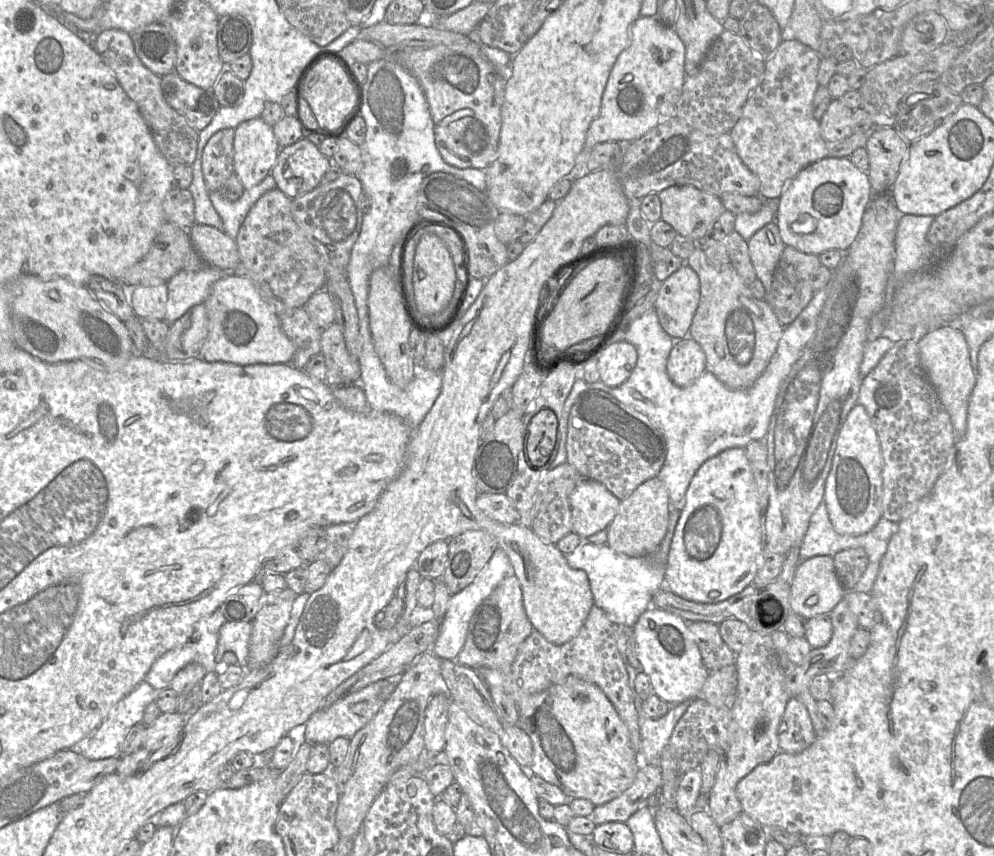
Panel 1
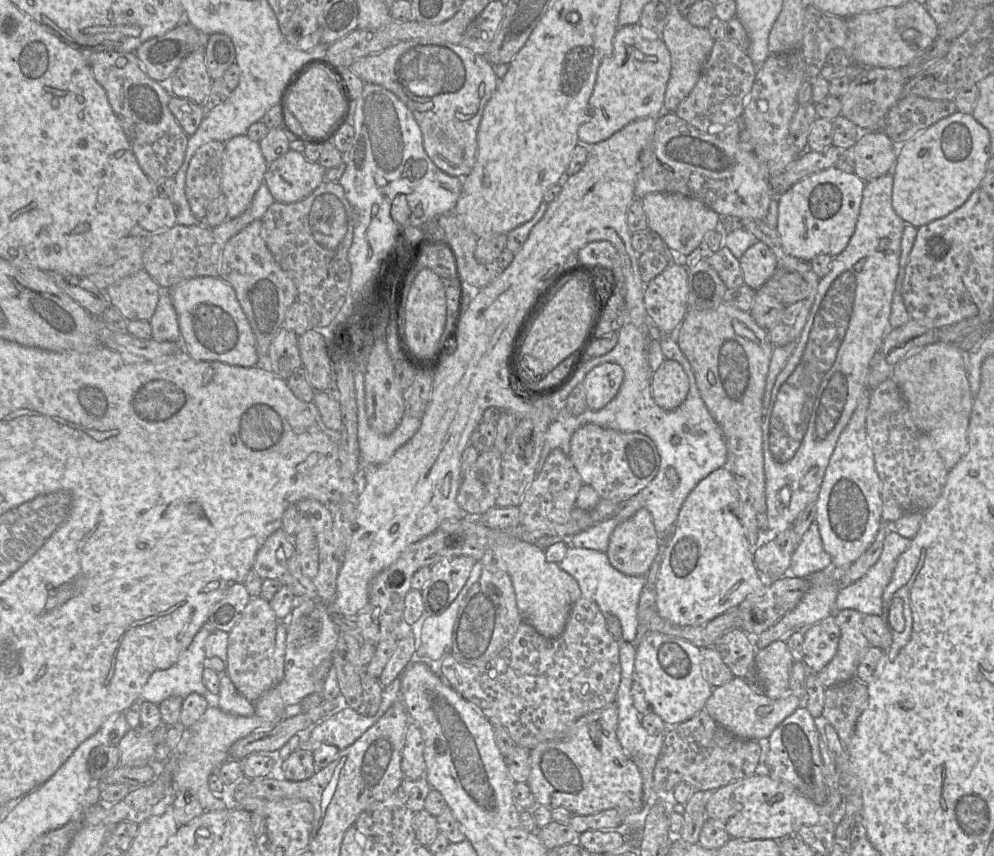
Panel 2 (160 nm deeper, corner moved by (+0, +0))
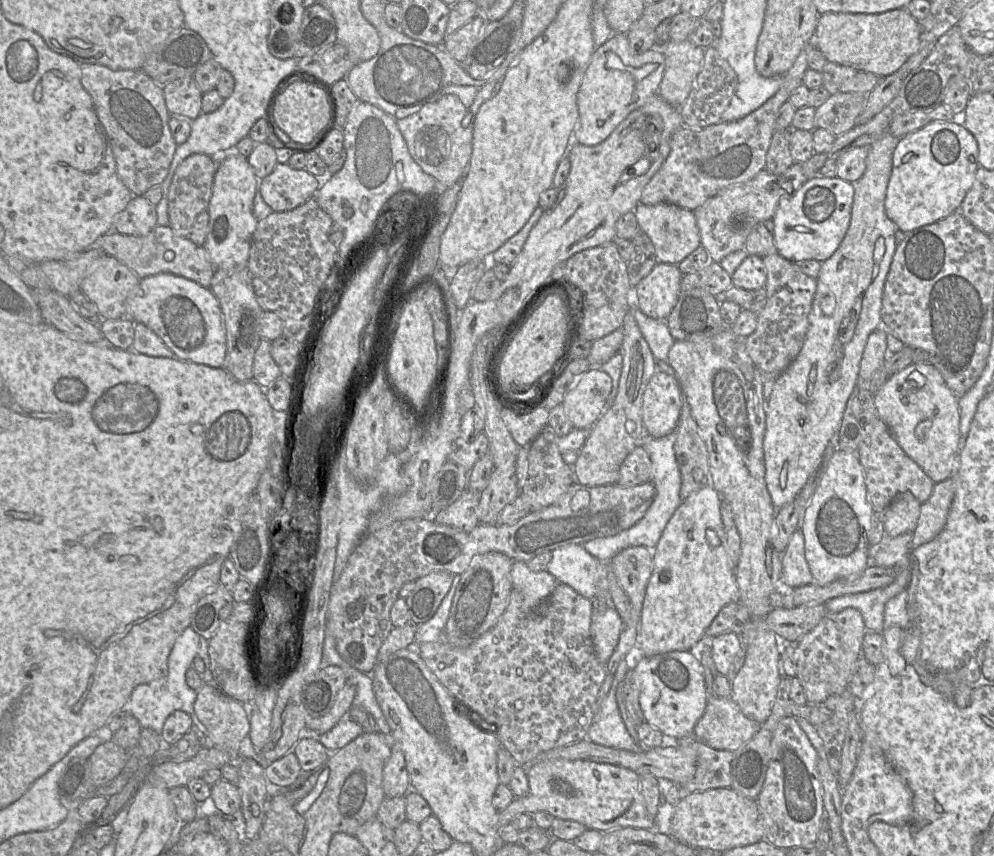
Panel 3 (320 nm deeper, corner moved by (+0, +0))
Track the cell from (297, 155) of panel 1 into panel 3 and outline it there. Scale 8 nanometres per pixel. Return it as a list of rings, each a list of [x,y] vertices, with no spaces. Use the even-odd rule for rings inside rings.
[[[277,163],[273,171],[259,182],[265,203],[275,212],[291,211],[315,195],[319,189],[316,176],[306,169],[293,169]]]

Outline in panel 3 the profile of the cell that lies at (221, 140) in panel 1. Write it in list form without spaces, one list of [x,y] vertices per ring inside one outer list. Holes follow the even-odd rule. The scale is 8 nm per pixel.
[[[193,154],[188,156],[177,167],[168,196],[169,227],[179,237],[187,237],[195,218],[207,210],[212,195],[214,176],[218,167],[219,156]]]

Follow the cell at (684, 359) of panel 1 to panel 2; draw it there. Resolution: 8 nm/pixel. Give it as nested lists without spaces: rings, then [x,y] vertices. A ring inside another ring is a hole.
[[[664,359],[651,376],[651,394],[654,402],[664,410],[674,410],[685,400],[689,379],[675,360]]]

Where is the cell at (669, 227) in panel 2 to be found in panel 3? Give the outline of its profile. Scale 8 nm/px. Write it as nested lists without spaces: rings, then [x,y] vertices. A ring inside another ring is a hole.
[[[638,203],[634,209],[639,227],[651,239],[658,262],[678,265],[701,246],[700,231],[693,211],[670,203],[645,205]]]

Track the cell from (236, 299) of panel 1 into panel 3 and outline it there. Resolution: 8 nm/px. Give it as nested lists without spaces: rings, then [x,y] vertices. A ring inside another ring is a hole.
[[[171,273],[140,279],[138,288],[125,302],[125,318],[142,323],[184,361],[222,367],[226,356],[226,331],[219,302],[210,288]]]

